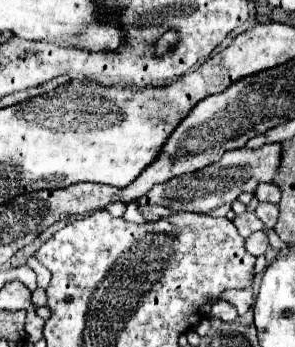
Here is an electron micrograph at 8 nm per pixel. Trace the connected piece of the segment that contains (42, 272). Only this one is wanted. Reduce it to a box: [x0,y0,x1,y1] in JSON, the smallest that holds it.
[27,258,51,288]

